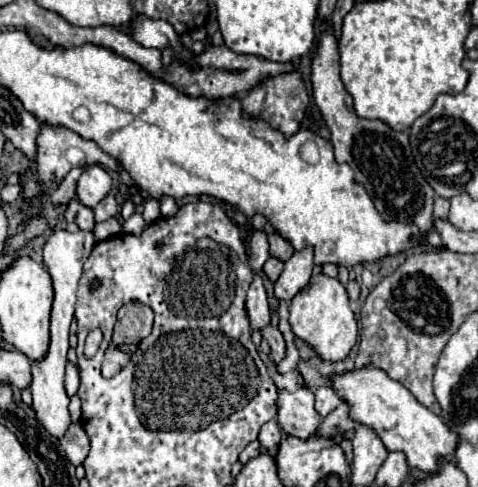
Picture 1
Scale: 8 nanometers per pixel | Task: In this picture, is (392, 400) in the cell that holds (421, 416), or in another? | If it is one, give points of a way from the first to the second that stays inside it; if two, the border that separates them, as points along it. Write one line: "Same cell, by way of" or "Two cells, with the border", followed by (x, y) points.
Same cell, by way of (421, 414)

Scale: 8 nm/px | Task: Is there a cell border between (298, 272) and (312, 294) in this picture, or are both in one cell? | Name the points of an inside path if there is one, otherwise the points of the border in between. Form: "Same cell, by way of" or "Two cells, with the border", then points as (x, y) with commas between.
Two cells, with the border (290, 304), (293, 297), (309, 284), (312, 275)

